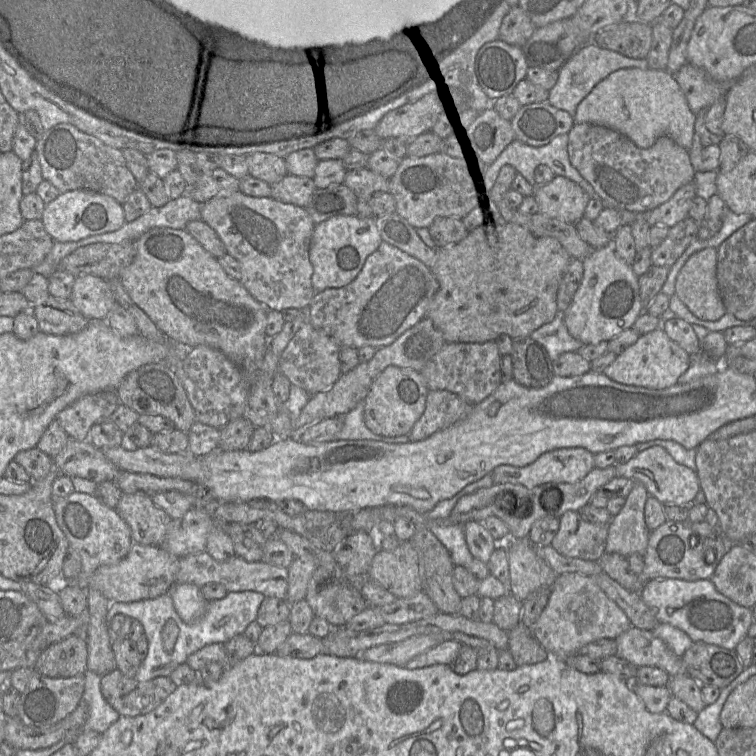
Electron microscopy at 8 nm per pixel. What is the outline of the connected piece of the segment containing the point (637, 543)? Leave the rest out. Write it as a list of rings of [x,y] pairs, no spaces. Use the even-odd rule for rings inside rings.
[[[635,482],[621,511],[609,523],[606,542],[607,553],[628,557],[631,554],[644,555],[651,531],[645,523],[645,504],[649,497],[646,487]]]

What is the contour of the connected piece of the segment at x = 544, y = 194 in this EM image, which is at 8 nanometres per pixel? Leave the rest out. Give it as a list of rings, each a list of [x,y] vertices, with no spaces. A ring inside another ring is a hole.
[[[555,176],[549,183],[537,186],[534,196],[542,214],[569,224],[584,217],[590,200],[577,183],[564,176]]]

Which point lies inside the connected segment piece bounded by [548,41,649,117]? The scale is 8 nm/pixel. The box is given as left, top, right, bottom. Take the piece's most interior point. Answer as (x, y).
(590, 64)

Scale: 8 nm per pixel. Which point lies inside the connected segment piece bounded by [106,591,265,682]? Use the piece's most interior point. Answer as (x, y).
(171, 641)

